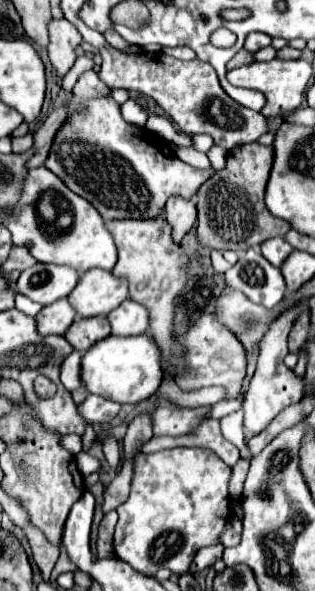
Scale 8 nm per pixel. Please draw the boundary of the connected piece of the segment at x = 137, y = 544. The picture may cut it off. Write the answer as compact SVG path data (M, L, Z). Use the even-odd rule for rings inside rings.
M175 447L151 455L137 455L131 495L117 509L119 521L115 527L115 555L145 575L155 575L159 569L169 569L175 575L189 573L195 553L201 547L217 545L231 517L231 499L227 489L229 479L231 467L225 465L211 449Z

